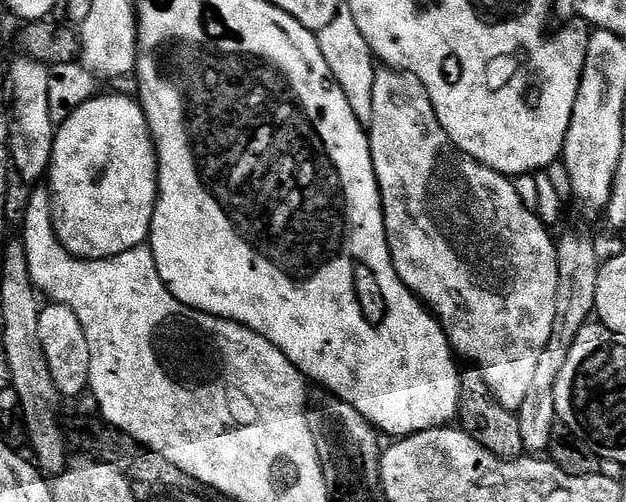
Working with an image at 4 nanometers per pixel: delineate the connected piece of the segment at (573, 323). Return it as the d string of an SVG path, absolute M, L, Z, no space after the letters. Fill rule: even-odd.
M565 238L557 242L557 267L559 268L559 288L555 292L555 324L551 324L551 340L539 356L539 364L527 397L515 411L519 420L519 436L523 436L523 451L529 456L541 456L548 451L554 430L558 429L559 419L555 408L555 380L559 380L559 368L567 361L567 352L575 344L575 336L590 321L597 309L597 250L585 238Z

